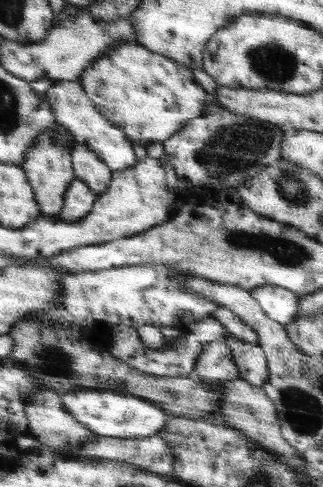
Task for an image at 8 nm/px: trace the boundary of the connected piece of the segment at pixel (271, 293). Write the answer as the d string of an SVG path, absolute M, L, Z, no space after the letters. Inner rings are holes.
M261 286L250 291L260 309L274 321L286 326L296 320L299 296L281 286Z

